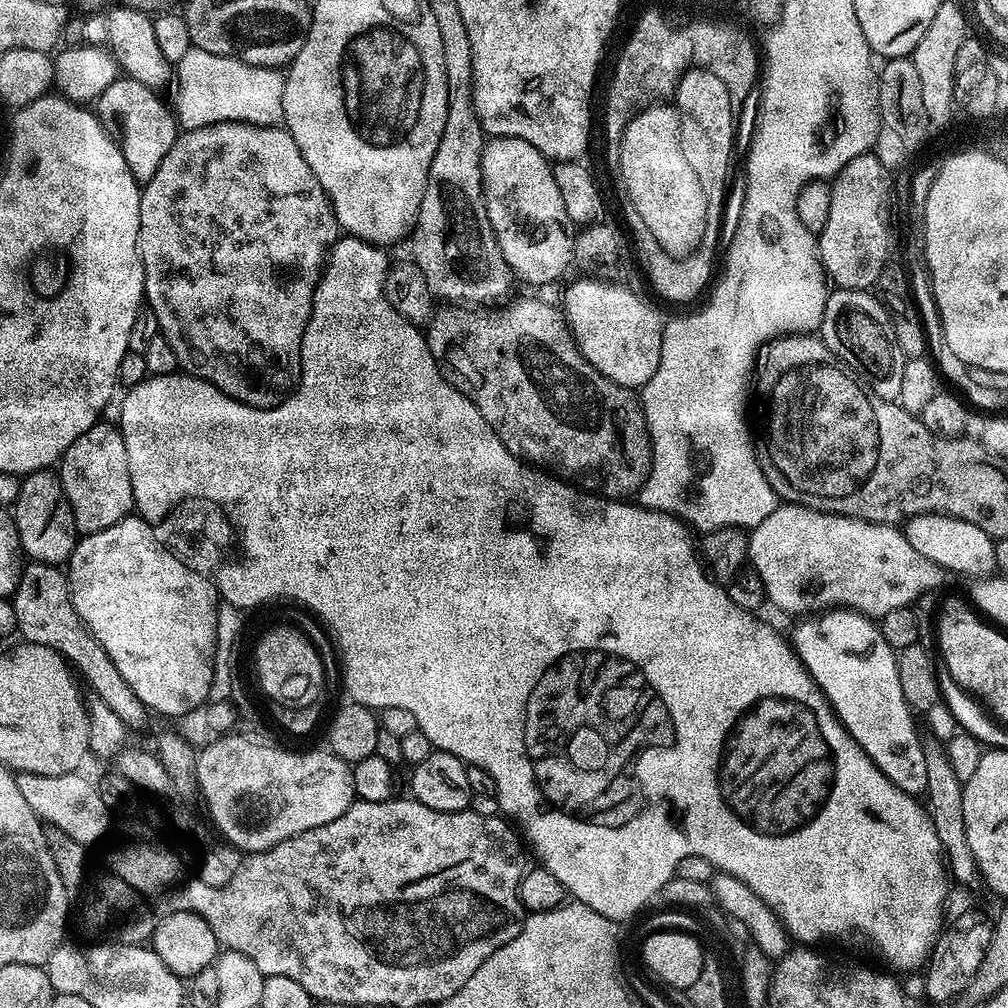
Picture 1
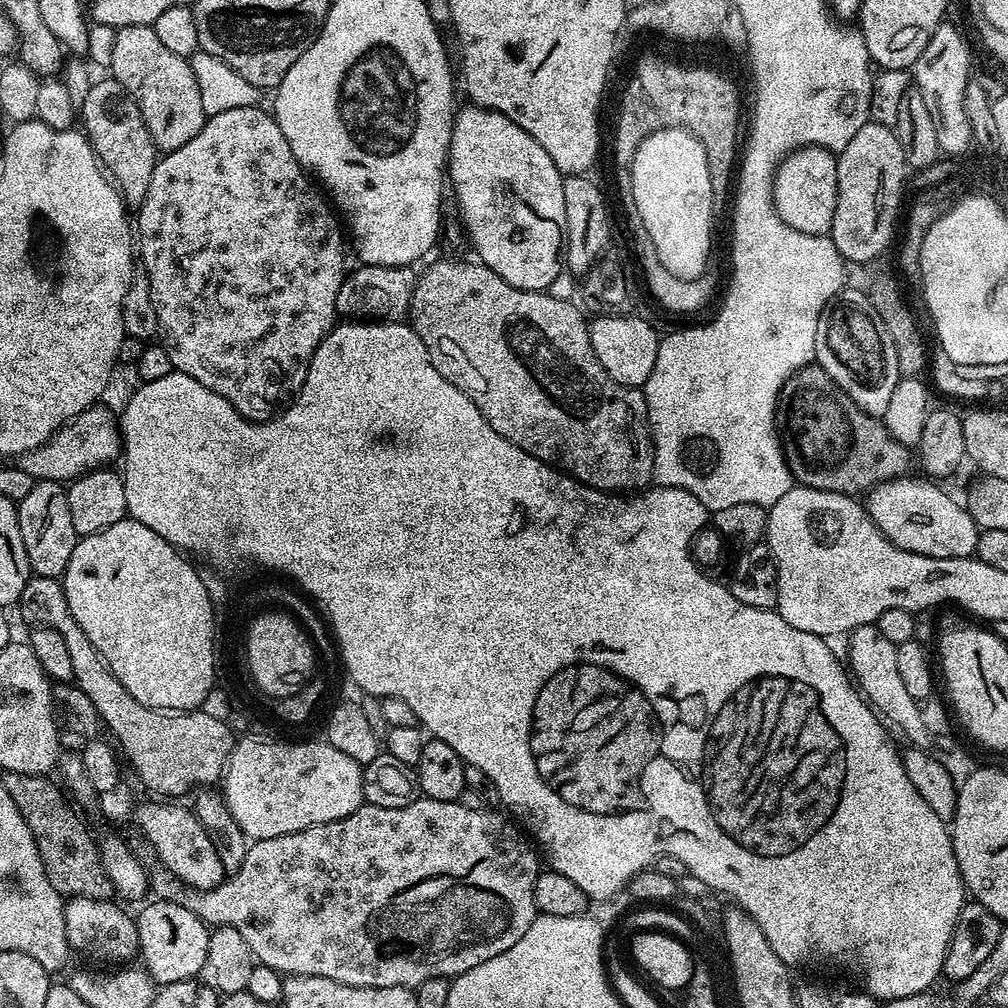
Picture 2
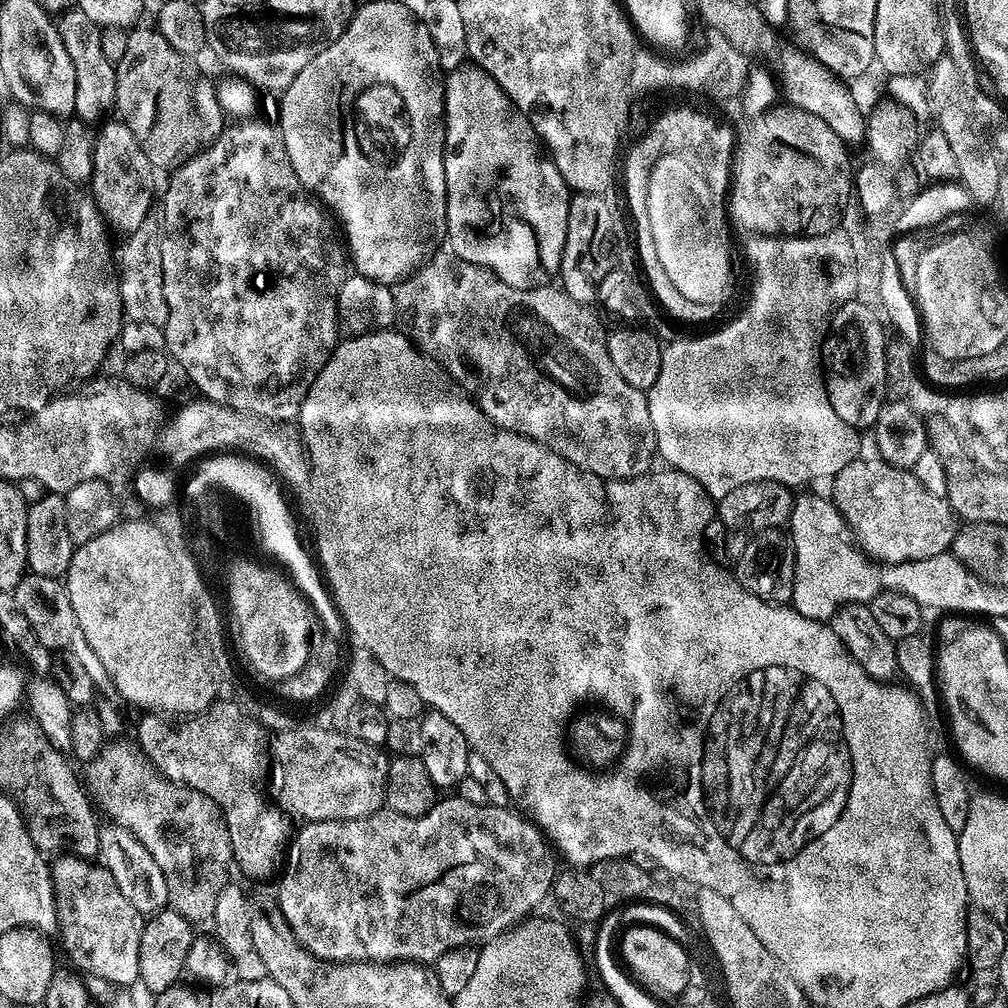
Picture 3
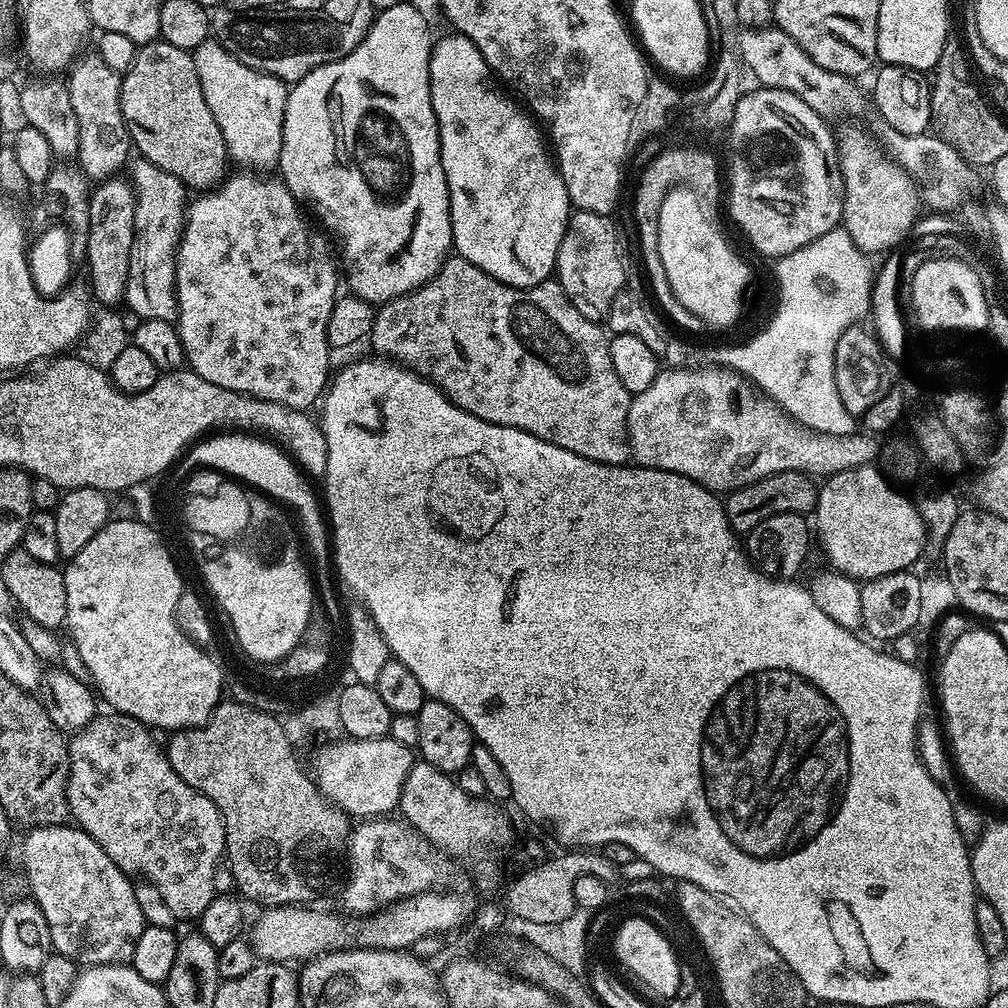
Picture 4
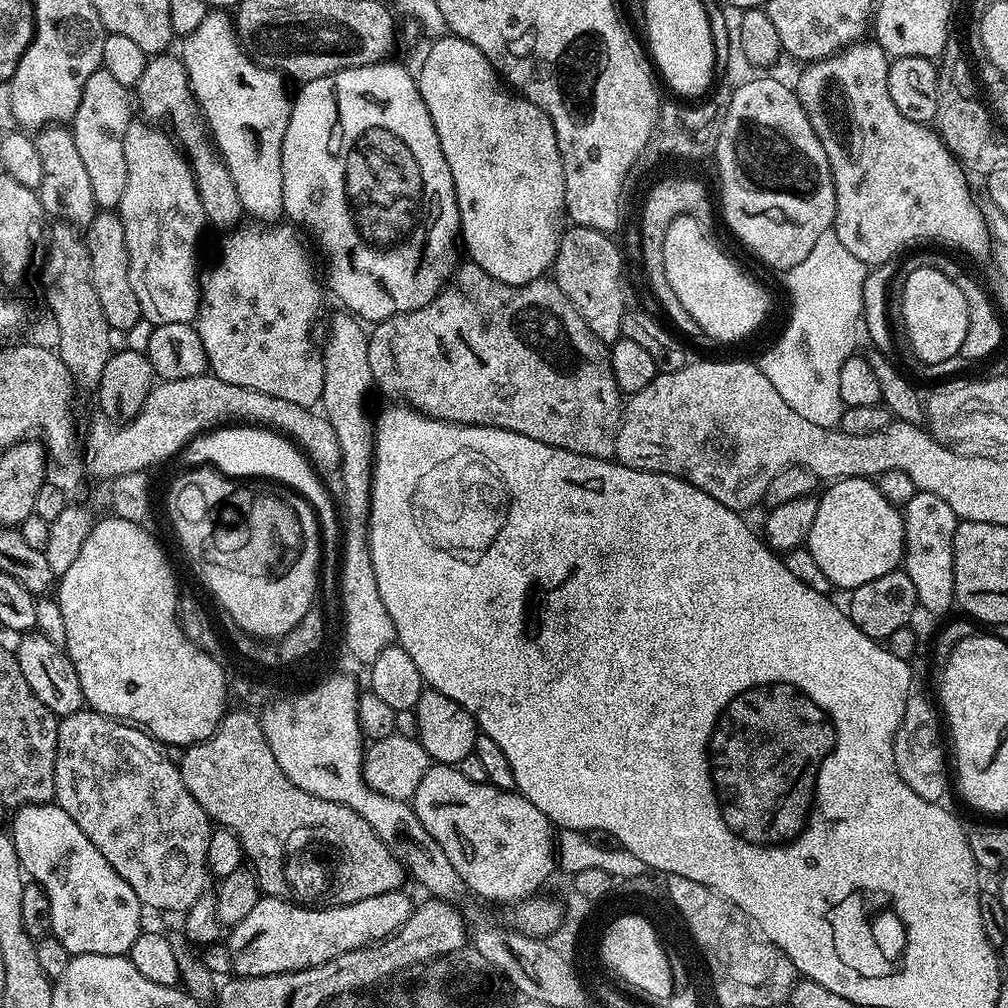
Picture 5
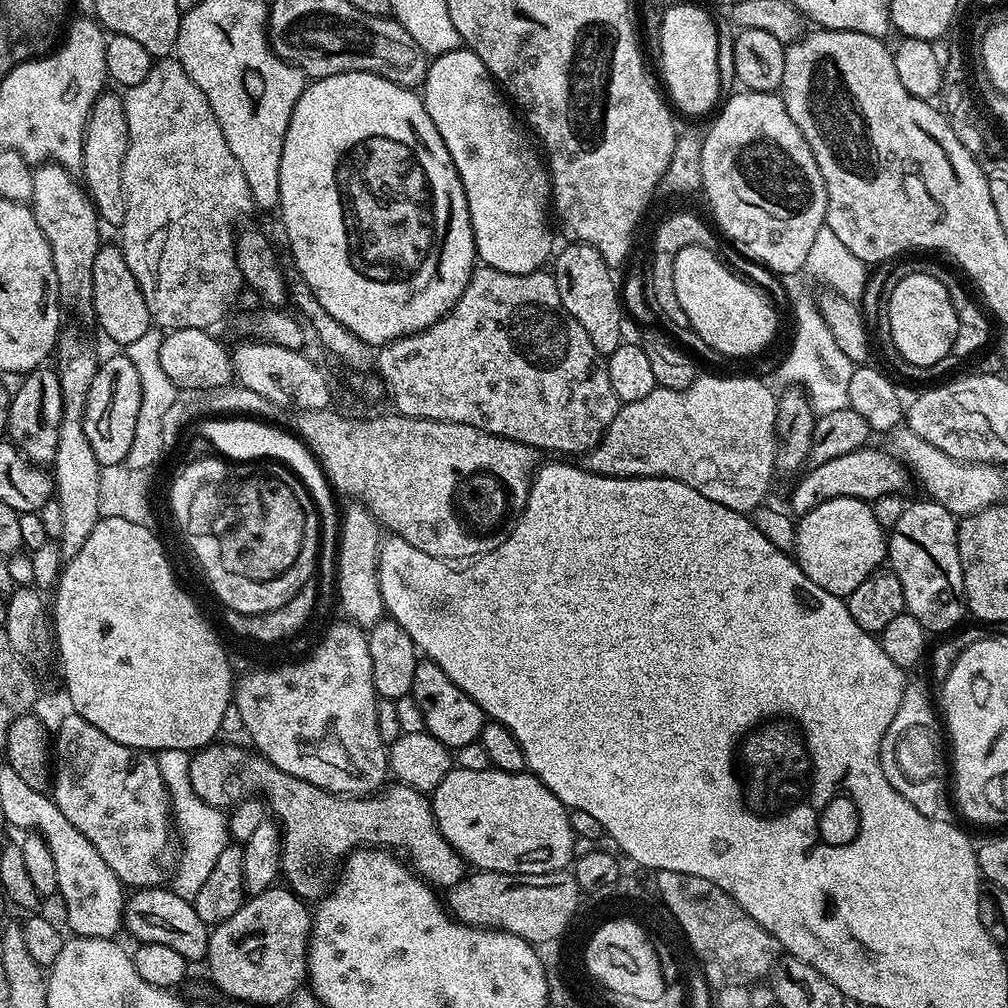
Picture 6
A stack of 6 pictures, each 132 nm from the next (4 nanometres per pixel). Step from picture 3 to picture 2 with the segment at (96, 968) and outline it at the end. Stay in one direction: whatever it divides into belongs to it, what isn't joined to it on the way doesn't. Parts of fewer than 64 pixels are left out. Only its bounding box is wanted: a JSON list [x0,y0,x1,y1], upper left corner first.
[64,896,140,966]

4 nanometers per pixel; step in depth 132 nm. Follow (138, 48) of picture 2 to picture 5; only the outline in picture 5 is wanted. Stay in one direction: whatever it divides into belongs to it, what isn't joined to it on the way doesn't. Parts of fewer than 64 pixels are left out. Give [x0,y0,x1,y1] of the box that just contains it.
[134,53,245,230]

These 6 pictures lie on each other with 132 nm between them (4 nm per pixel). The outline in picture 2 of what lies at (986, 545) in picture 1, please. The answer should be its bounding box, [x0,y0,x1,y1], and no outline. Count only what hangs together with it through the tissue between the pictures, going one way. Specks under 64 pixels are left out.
[867,474,981,558]

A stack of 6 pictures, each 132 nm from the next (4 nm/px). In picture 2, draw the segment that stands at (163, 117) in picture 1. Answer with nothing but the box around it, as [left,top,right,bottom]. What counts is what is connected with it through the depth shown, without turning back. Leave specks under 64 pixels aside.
[82,79,158,206]

